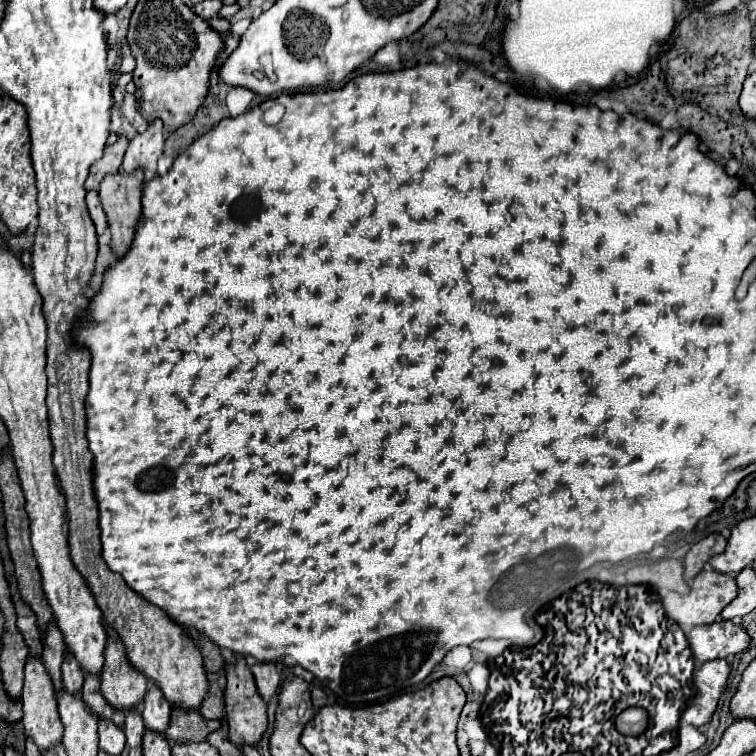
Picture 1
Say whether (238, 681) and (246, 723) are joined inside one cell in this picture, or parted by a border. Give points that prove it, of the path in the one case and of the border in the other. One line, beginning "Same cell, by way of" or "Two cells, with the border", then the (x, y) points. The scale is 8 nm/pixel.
Same cell, by way of (241, 682), (242, 724)

